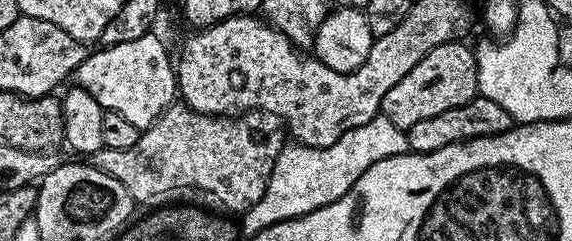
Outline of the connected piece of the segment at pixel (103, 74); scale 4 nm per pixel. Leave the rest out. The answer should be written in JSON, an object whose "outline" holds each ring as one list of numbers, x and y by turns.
{"outline":[[153,32,138,40,93,49,74,75,75,85,90,92,100,107,118,112,141,132,157,122,178,94,174,62,171,57,168,59,168,50,158,34]]}

